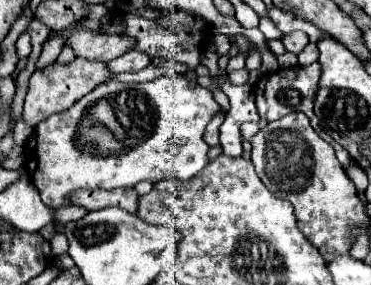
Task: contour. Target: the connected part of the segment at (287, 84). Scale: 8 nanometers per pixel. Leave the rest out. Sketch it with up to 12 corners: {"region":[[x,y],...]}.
{"region":[[320,63],[282,69],[254,87],[262,121],[314,115]]}

